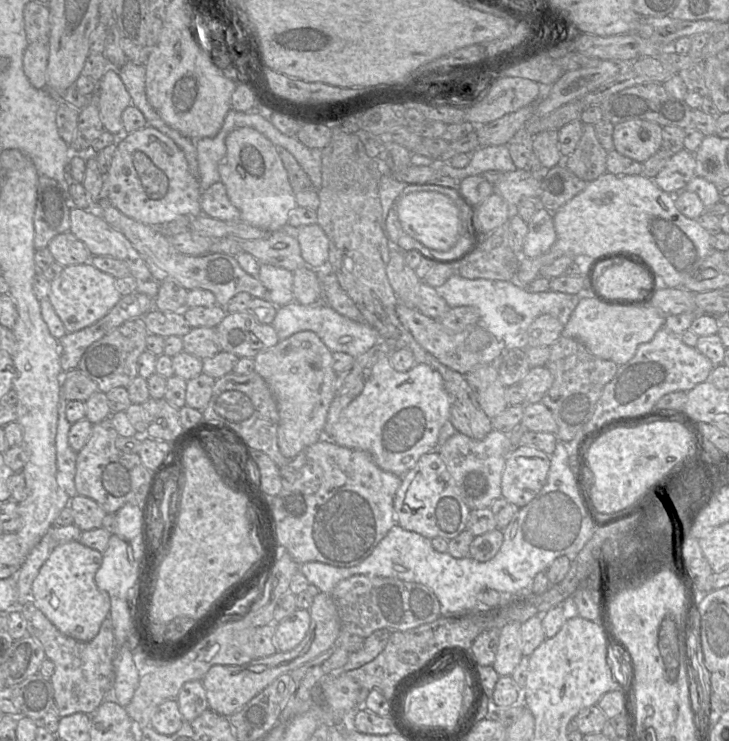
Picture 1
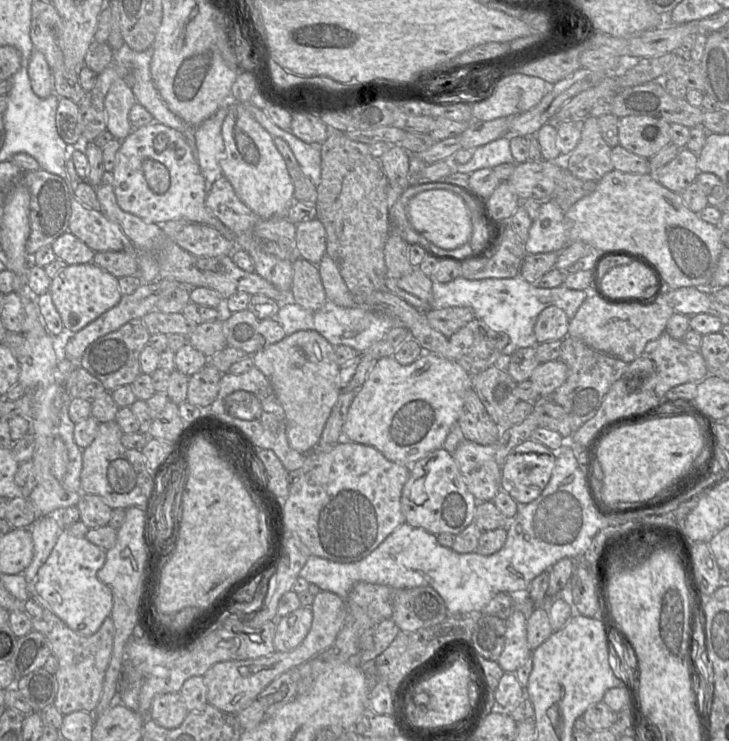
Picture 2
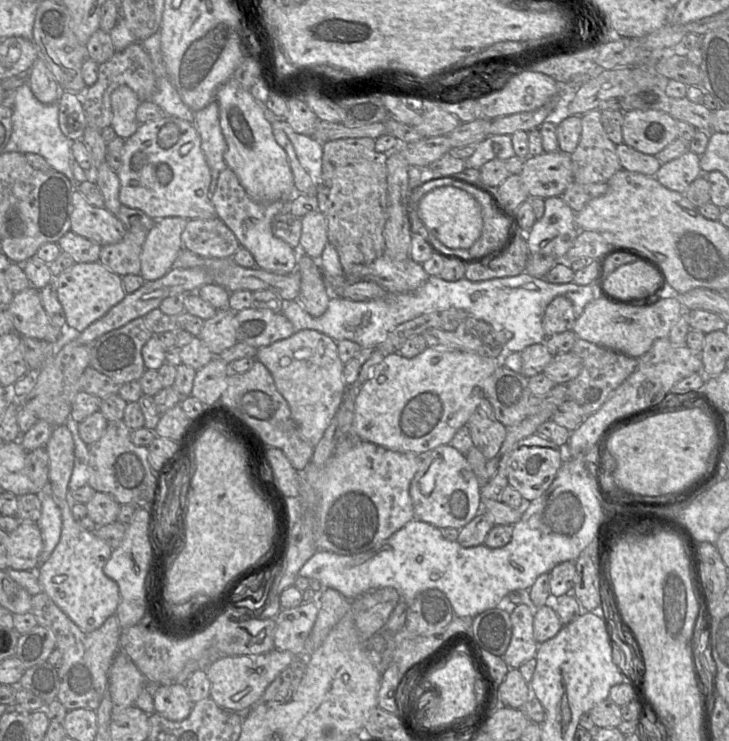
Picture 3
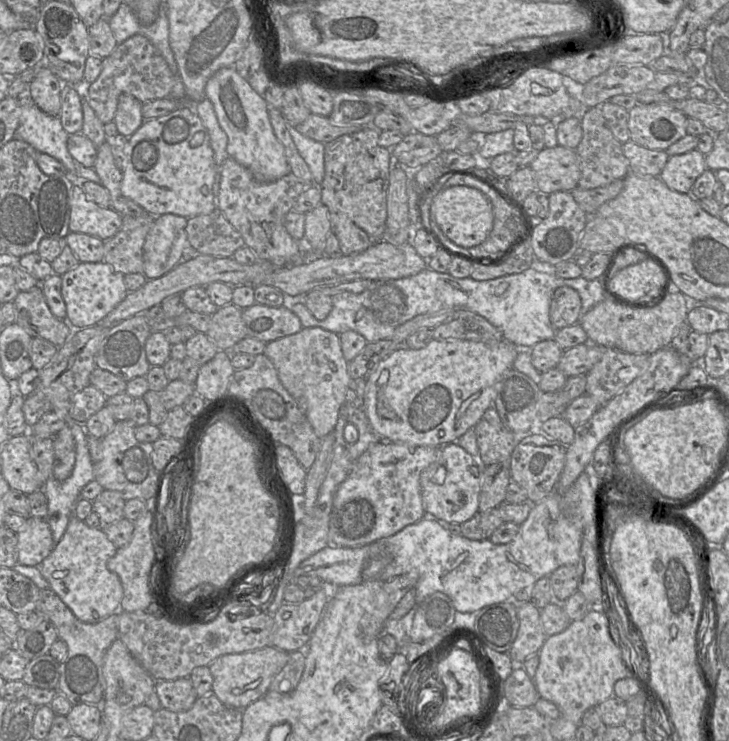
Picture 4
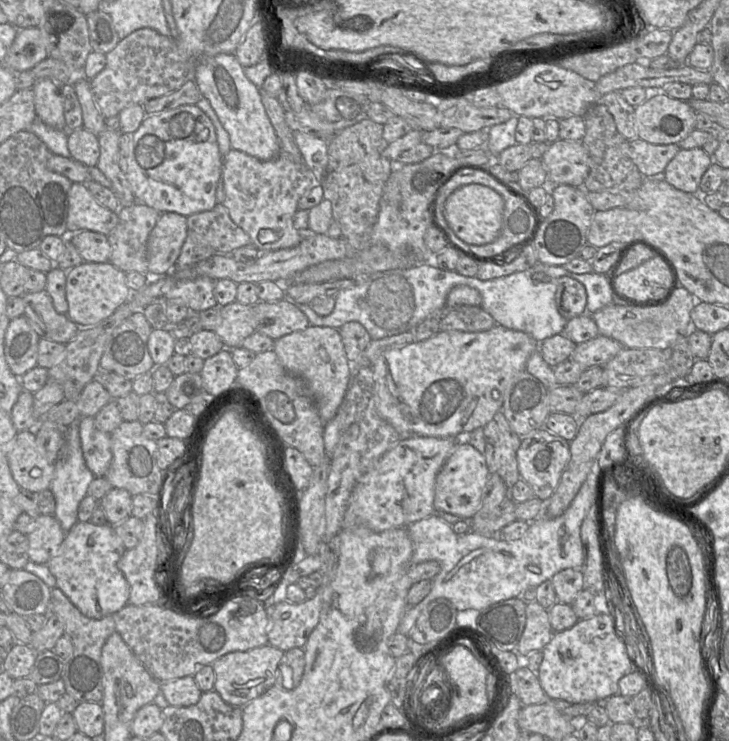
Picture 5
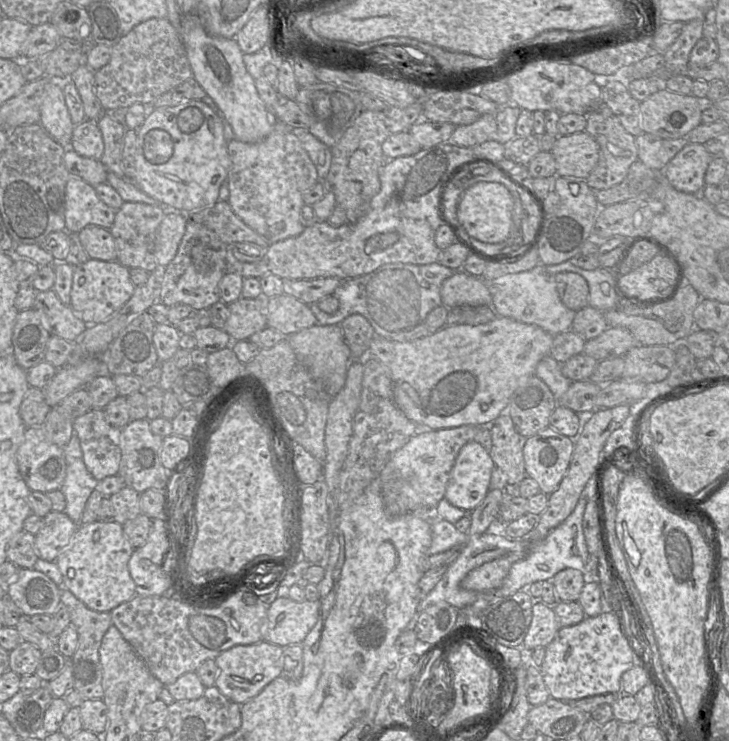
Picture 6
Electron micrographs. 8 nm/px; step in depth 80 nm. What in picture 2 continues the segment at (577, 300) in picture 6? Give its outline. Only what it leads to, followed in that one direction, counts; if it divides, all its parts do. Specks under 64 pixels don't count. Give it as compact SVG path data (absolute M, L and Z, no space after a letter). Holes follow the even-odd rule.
M556 306L545 308L539 314L534 326L537 343L563 340L568 336L569 322L570 320L562 309Z

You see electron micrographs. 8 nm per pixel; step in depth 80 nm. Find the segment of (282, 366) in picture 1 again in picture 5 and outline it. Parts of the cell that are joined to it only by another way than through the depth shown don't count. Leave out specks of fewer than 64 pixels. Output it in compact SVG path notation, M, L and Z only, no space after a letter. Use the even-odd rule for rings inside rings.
M310 325L275 340L273 350L282 366L305 382L325 426L336 416L353 376L339 330Z

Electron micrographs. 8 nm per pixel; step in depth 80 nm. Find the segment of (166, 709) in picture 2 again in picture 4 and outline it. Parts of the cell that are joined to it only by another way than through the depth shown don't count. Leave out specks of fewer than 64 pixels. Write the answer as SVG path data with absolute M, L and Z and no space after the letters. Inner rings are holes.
M190 677L156 681L155 692L161 706L173 712L189 710L198 698Z

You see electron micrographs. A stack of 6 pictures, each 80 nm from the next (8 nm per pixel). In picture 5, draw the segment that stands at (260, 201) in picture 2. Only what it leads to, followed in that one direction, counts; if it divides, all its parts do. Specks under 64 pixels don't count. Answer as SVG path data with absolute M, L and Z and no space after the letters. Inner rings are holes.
M235 54L202 57L195 64L195 81L228 132L231 148L262 161L272 160L281 152L280 142L265 111L260 89L247 78L244 69Z

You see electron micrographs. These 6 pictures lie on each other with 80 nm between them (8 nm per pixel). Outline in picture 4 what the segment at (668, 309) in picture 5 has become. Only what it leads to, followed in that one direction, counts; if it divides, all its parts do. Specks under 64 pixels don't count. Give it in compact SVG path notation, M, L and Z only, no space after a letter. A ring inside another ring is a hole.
M676 289L657 306L650 309L624 307L606 297L582 315L578 323L591 343L630 354L651 355L659 349L670 346L676 331L687 322L687 314L691 305L692 302Z

